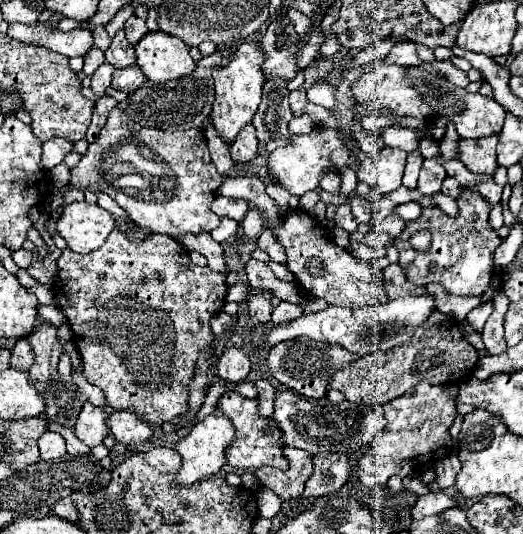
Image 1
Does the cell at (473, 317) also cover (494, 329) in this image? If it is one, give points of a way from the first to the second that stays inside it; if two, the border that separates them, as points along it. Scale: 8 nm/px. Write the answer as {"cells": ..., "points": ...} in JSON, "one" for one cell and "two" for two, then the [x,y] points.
{"cells":"two","points":[[481,333],[483,331],[483,328],[485,327],[485,324],[487,323],[487,320],[489,319],[489,316],[493,313],[492,301]]}

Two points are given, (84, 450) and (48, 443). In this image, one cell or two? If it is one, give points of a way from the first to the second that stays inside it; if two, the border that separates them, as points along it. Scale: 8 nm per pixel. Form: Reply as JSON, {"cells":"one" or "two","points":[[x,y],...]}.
{"cells":"two","points":[[48,430],[50,430],[50,432],[57,432],[58,434],[61,434],[63,438],[66,439],[66,454]]}

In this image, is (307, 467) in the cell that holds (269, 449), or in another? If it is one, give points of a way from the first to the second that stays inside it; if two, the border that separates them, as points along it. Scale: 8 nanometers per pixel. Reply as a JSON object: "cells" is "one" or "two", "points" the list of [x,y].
{"cells":"two","points":[[253,470],[258,470],[262,467],[273,467],[279,470],[286,470],[289,467],[289,463],[282,451],[282,447],[284,445]]}

